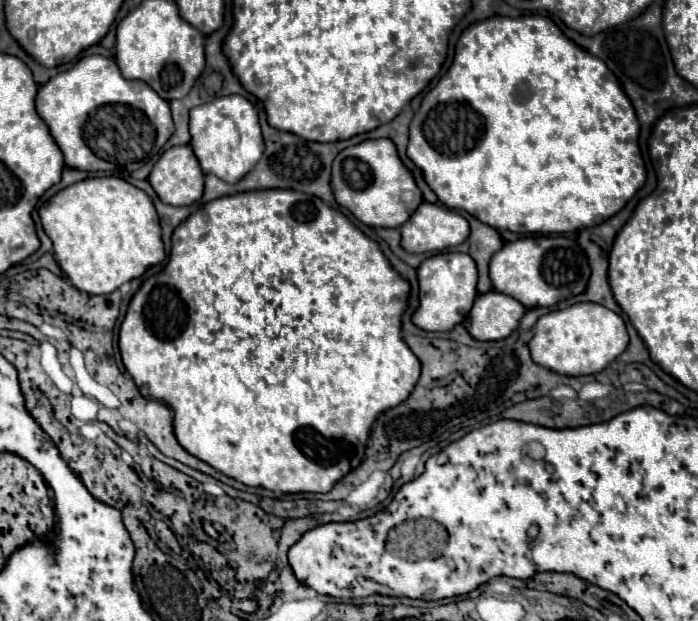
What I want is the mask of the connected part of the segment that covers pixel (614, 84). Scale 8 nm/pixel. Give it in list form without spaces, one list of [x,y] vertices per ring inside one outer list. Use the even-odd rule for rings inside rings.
[[[496,15],[470,25],[460,35],[450,69],[438,81],[438,85],[424,95],[420,109],[412,119],[406,155],[414,161],[416,167],[420,167],[424,181],[430,185],[436,197],[450,209],[464,209],[482,223],[496,229],[508,229],[512,233],[566,233],[604,223],[608,217],[616,215],[640,189],[636,187],[636,151],[640,151],[636,127],[640,125],[634,107],[624,95],[624,89],[620,87],[618,79],[612,75],[612,71],[608,71],[602,59],[590,55],[586,49],[570,41],[556,27],[556,23],[544,15],[518,18]]]

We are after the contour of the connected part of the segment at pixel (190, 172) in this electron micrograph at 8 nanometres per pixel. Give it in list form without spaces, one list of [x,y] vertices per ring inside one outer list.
[[[190,145],[166,149],[156,161],[148,181],[160,201],[168,205],[192,205],[204,191],[204,171]]]

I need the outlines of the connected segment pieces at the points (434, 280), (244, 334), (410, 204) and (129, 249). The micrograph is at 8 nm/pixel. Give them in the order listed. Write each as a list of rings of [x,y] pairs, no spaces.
[[[438,253],[428,257],[418,267],[418,309],[412,315],[412,323],[424,331],[450,331],[462,323],[476,299],[478,271],[476,263],[466,253]]]
[[[260,189],[260,191],[248,191],[246,195],[242,193],[242,195],[234,195],[234,197],[220,197],[220,199],[214,199],[212,203],[206,203],[202,209],[198,209],[196,213],[192,213],[186,221],[182,221],[174,229],[174,233],[172,233],[172,251],[170,251],[168,263],[166,263],[166,267],[158,275],[148,277],[142,283],[142,287],[138,289],[138,293],[132,297],[132,301],[128,305],[128,311],[126,311],[126,317],[124,317],[122,325],[120,325],[118,347],[120,347],[122,363],[124,363],[126,371],[132,375],[134,383],[140,387],[140,393],[146,399],[162,401],[162,403],[166,403],[172,409],[172,413],[174,413],[174,433],[176,433],[176,439],[178,439],[178,443],[188,453],[192,453],[194,457],[206,461],[208,465],[212,465],[214,469],[222,471],[224,475],[234,477],[236,481],[244,483],[244,485],[250,485],[250,487],[266,487],[266,489],[276,491],[276,493],[300,493],[300,491],[324,493],[324,491],[332,489],[332,485],[338,479],[342,479],[348,471],[352,471],[364,459],[364,449],[366,449],[366,441],[368,441],[368,435],[370,435],[370,427],[372,427],[374,419],[378,417],[378,413],[382,413],[382,411],[386,411],[386,409],[396,407],[398,403],[402,403],[412,393],[412,389],[414,389],[414,385],[416,385],[416,381],[420,377],[420,361],[408,349],[408,345],[402,341],[402,335],[400,335],[400,319],[402,319],[402,311],[406,309],[408,291],[410,291],[408,281],[402,279],[392,269],[392,265],[388,263],[388,259],[382,255],[380,247],[372,239],[368,239],[354,223],[350,223],[350,219],[346,215],[332,211],[330,207],[326,207],[316,197],[306,197],[304,193],[292,191],[292,189]]]
[[[366,139],[354,147],[346,147],[344,151],[340,151],[332,163],[332,191],[338,205],[346,207],[358,221],[370,227],[400,227],[422,203],[422,193],[416,187],[410,171],[402,165],[390,139]]]
[[[92,177],[78,181],[58,191],[46,205],[38,209],[44,233],[52,239],[54,257],[72,281],[72,285],[90,295],[106,295],[116,291],[122,283],[140,277],[148,267],[158,265],[166,253],[160,237],[160,223],[152,199],[138,187],[118,177]]]

